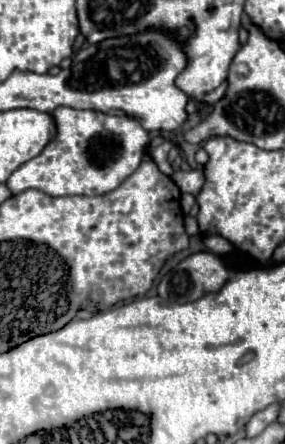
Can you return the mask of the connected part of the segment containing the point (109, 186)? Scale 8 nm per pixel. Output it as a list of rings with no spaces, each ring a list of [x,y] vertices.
[[[58,107],[52,111],[56,121],[56,137],[44,151],[14,171],[6,185],[18,195],[26,189],[38,189],[52,197],[62,195],[102,195],[114,191],[126,177],[130,177],[150,145],[150,135],[142,125],[130,117],[114,117],[98,111],[78,111]]]

